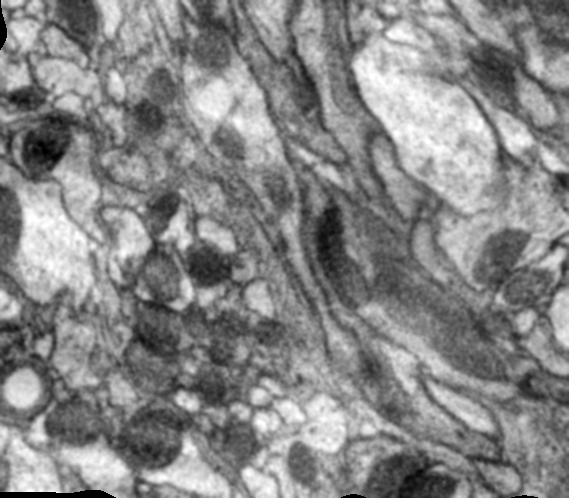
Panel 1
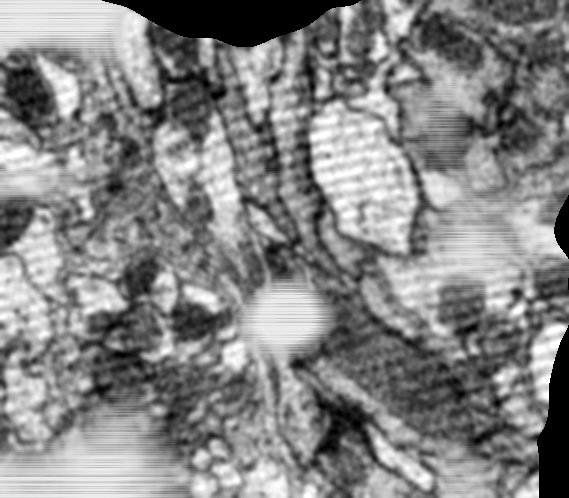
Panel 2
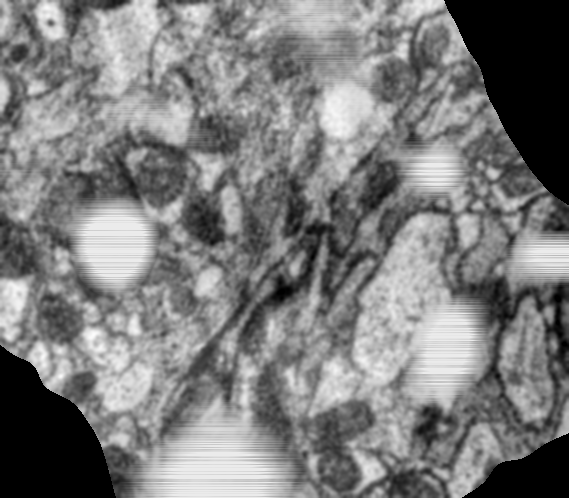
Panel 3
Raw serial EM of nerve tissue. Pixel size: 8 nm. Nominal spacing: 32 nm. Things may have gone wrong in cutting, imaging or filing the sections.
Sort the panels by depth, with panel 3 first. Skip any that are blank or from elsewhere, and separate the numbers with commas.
3, 1, 2

